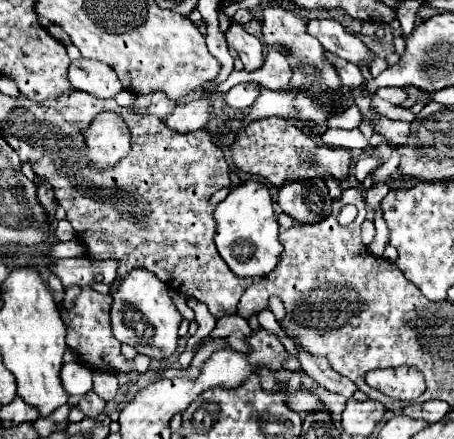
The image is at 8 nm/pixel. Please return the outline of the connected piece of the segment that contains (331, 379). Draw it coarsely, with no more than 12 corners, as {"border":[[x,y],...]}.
{"border":[[294,343],[298,361],[318,385],[332,393],[352,397],[354,381],[330,367],[326,359],[304,353]]}

